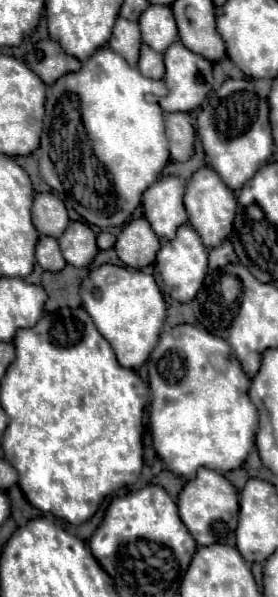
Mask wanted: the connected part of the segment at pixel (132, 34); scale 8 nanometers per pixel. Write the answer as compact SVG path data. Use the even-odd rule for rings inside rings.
M118 17L108 45L110 45L112 51L122 55L128 61L128 65L136 67L138 51L140 51L140 45L142 45L138 23L136 21L128 21L124 17Z

